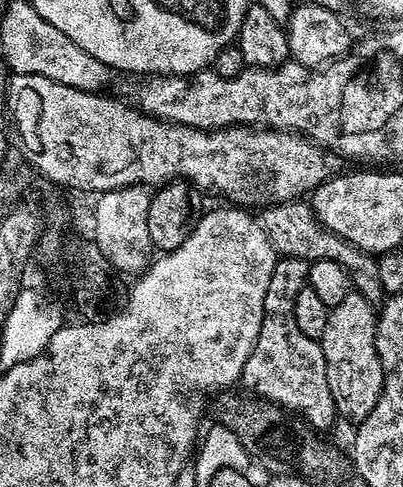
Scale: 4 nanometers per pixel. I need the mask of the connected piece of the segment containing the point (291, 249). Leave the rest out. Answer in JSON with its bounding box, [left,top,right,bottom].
[262,202,385,305]

